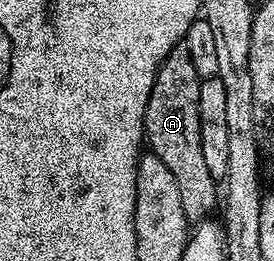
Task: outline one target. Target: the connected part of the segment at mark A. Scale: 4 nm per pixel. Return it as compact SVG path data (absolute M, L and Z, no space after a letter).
M186 44L175 45L159 65L143 116L146 144L150 152L155 153L165 167L169 167L173 179L177 179L177 191L181 191L181 203L189 215L207 213L214 207L217 185L217 178L209 175L209 167L205 167L205 155L201 155L200 80L197 67L193 67L193 59L189 59Z

